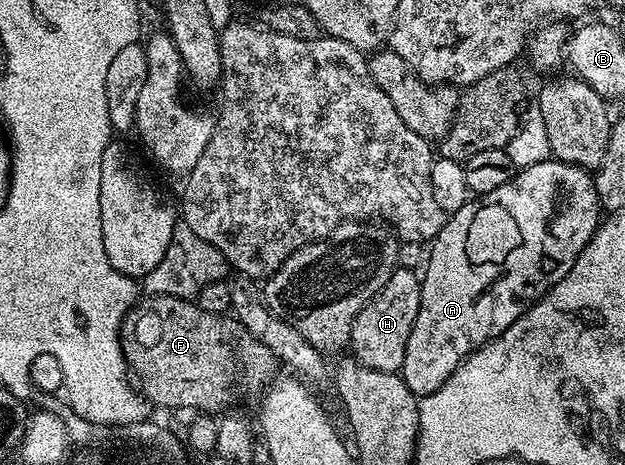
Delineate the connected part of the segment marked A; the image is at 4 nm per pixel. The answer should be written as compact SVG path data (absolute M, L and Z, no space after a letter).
M555 158L538 162L538 166L519 169L516 175L510 178L510 182L506 182L506 186L498 186L498 190L490 190L477 195L475 198L469 199L466 206L462 206L456 212L451 213L440 233L430 244L428 263L422 269L422 279L420 281L418 318L414 318L414 330L410 330L410 342L406 342L406 358L402 358L402 366L399 370L399 375L403 376L406 386L412 393L417 398L428 396L438 386L442 386L446 382L446 378L450 378L450 374L454 374L454 370L458 370L460 363L471 352L477 352L483 344L506 331L525 310L535 304L536 301L541 300L555 284L562 282L562 278L566 278L566 274L570 274L578 254L582 254L582 250L590 242L590 238L601 223L600 199L596 193L593 173L589 169L579 168Z

